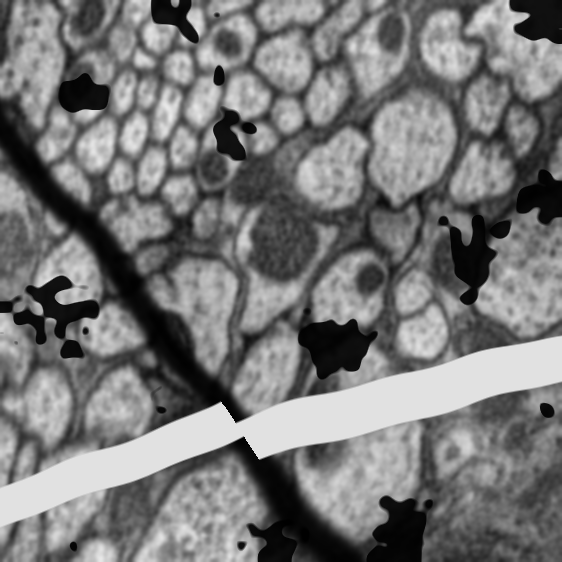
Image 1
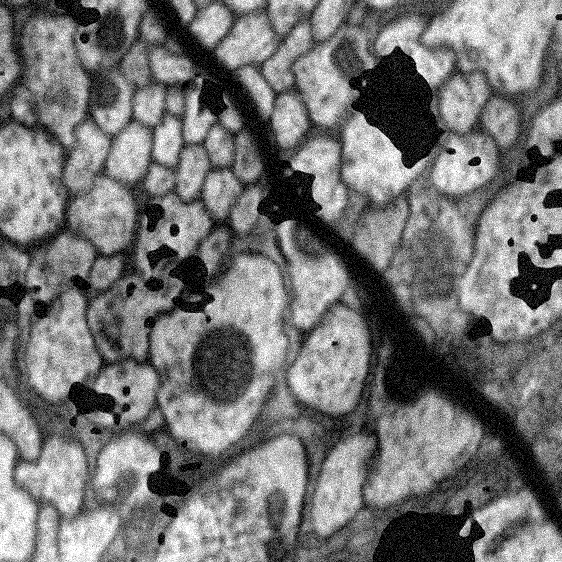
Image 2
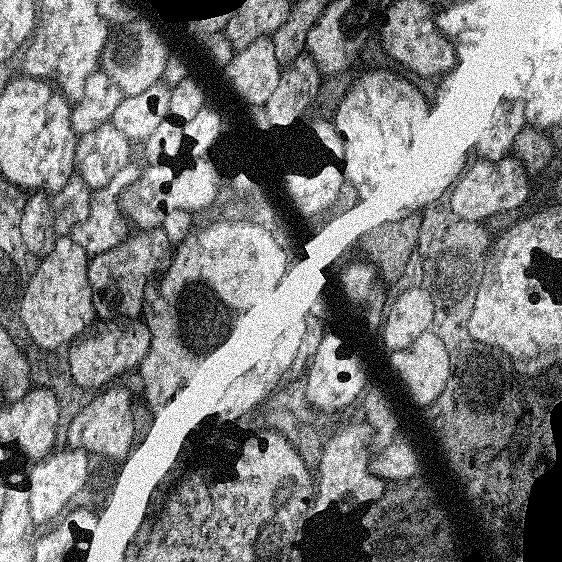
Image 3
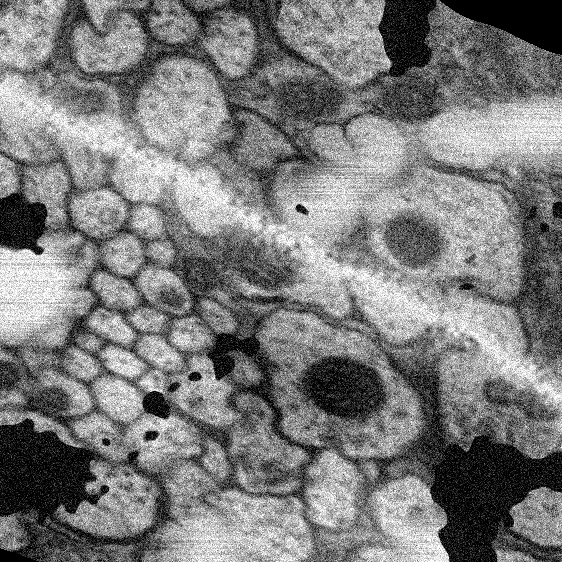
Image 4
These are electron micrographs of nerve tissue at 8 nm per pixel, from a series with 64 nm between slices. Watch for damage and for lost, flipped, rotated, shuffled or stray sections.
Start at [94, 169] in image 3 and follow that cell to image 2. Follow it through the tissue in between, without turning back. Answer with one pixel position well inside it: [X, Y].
[108, 214]

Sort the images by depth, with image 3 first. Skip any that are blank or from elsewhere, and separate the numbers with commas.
3, 1, 4, 2

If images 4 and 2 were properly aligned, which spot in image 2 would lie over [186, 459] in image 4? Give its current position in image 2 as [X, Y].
[95, 243]

